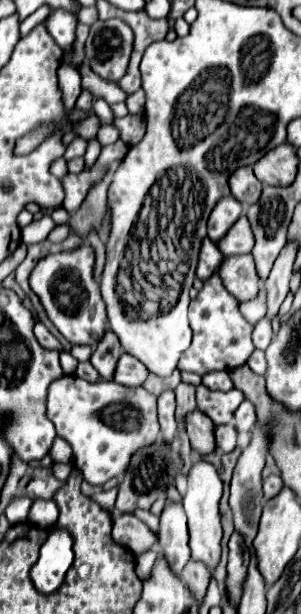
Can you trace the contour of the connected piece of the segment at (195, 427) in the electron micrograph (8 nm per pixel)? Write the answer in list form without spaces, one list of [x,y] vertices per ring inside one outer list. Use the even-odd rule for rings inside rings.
[[[196,409],[196,413],[188,413],[188,437],[194,451],[200,455],[210,455],[216,451],[216,427],[204,413]]]

